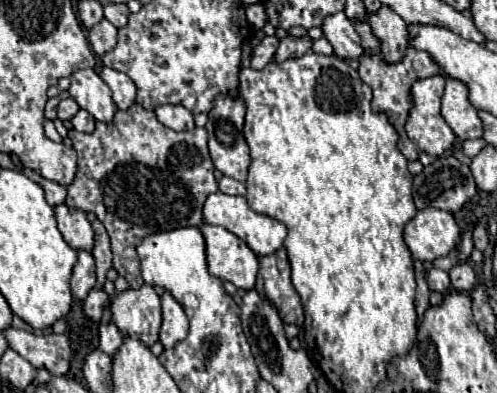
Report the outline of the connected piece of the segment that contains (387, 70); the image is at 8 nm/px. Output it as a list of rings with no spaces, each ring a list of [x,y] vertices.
[[[351,19],[355,25],[355,31],[361,35],[361,47],[363,47],[363,55],[359,55],[359,77],[373,89],[373,99],[371,99],[371,107],[375,113],[385,113],[391,121],[391,125],[395,127],[395,131],[399,133],[399,151],[407,157],[407,161],[415,161],[419,157],[417,147],[411,143],[411,139],[405,133],[405,121],[409,117],[409,111],[413,107],[411,103],[411,85],[419,79],[425,77],[433,77],[433,75],[445,75],[445,71],[431,59],[431,55],[427,51],[419,51],[415,47],[407,47],[405,57],[397,63],[387,63],[381,55],[381,41],[375,37],[375,33],[371,31],[371,25],[367,21],[357,21]]]

